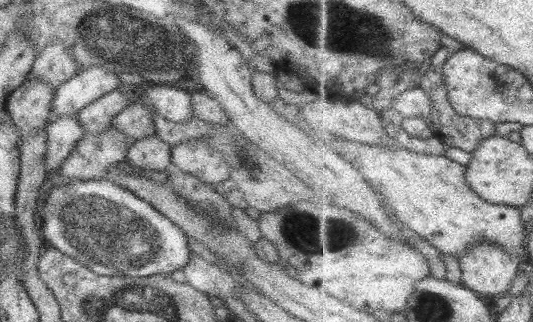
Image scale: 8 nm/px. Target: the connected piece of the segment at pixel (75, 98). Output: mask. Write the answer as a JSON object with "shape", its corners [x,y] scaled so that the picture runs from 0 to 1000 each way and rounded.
{"shape":[[[188,205],[154,208],[131,248],[101,276],[96,366],[143,354],[163,323],[229,267],[218,224],[203,224]]]}

